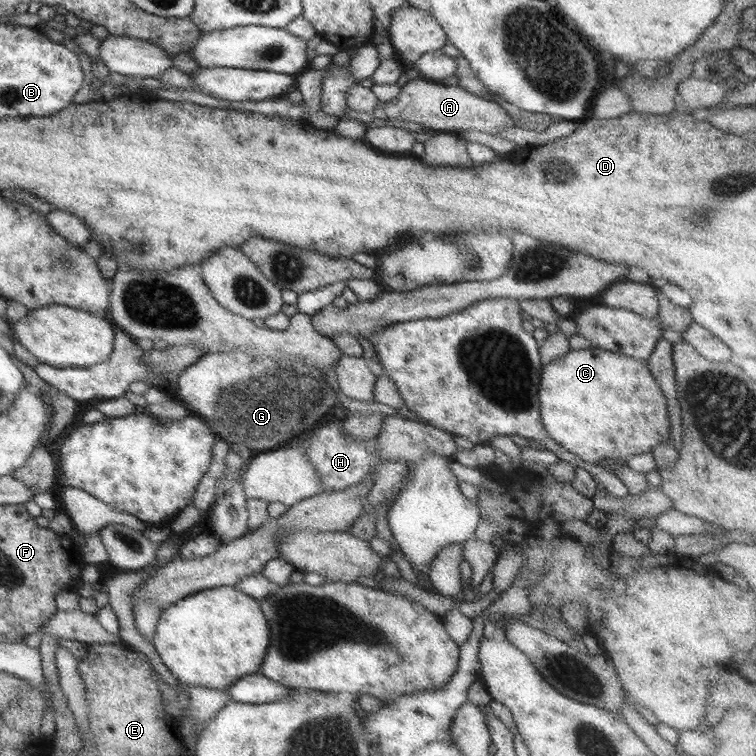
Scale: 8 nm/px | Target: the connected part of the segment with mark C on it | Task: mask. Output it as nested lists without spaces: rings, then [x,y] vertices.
[[[597,348],[568,352],[562,358],[544,366],[543,373],[541,374],[539,402],[541,420],[545,424],[548,436],[555,440],[560,447],[566,448],[568,452],[572,452],[572,454],[576,454],[576,456],[579,456],[586,462],[593,464],[599,464],[604,459],[615,461],[617,458],[622,458],[626,460],[626,458],[633,454],[652,452],[654,446],[670,438],[670,431],[672,430],[668,416],[667,398],[664,396],[661,386],[655,381],[646,363],[632,357],[614,354]]]

